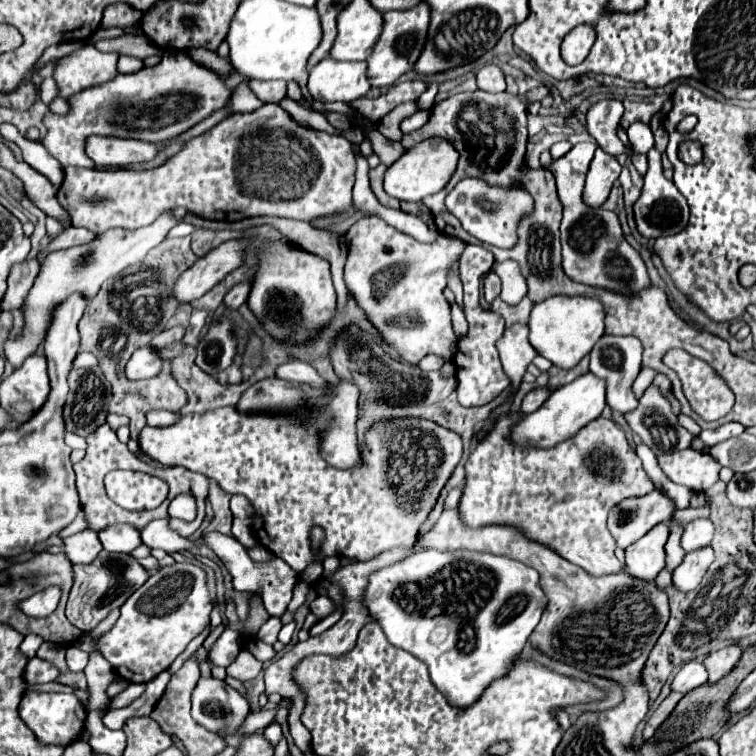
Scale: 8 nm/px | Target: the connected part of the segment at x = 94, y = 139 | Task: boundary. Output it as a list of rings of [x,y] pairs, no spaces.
[[[91,136],[87,140],[87,156],[97,168],[127,168],[133,164],[151,162],[163,144],[149,144],[143,140],[123,140],[113,136]]]

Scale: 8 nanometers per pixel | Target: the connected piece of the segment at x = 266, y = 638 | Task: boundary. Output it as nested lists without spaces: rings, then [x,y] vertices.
[[[269,618],[269,620],[261,626],[261,632],[257,634],[257,638],[263,640],[263,642],[267,642],[267,644],[275,644],[279,630],[281,630],[281,620],[279,620],[279,618]]]

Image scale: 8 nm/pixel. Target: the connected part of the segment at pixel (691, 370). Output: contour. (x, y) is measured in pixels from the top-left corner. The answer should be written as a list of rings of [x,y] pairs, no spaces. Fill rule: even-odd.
[[[673,348],[663,356],[663,364],[669,366],[671,370],[677,372],[681,384],[683,384],[683,394],[689,400],[691,408],[705,420],[705,422],[713,422],[717,418],[723,418],[731,408],[733,408],[733,392],[727,388],[727,382],[717,376],[713,372],[713,368],[709,364],[705,364],[703,360],[683,352],[681,348]]]

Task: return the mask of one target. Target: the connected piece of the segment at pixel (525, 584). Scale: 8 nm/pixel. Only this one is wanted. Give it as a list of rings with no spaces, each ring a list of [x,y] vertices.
[[[421,550],[401,564],[375,572],[365,590],[365,606],[371,610],[391,644],[411,652],[427,664],[431,682],[451,706],[469,708],[483,696],[493,680],[509,674],[529,634],[537,626],[547,606],[547,598],[539,588],[537,572],[517,560],[469,550]]]

